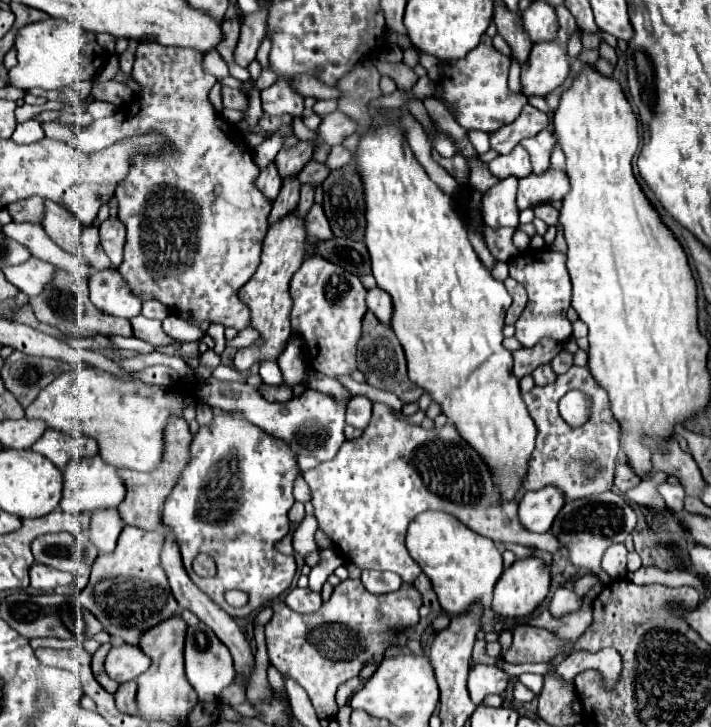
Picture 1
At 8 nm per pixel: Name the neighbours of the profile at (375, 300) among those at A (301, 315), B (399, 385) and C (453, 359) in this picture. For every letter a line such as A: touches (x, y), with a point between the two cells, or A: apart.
A: touches (365, 299)
B: touches (378, 318)
C: touches (391, 301)

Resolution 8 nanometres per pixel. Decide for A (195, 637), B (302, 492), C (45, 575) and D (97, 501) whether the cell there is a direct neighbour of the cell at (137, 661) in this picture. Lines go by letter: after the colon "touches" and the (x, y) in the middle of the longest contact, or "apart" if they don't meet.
A: apart
B: apart
C: apart
D: apart

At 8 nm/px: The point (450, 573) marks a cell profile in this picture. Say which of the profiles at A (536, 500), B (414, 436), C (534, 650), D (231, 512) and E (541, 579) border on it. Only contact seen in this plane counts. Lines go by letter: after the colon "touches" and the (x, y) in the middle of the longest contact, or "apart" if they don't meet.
A: apart
B: touches (454, 517)
C: apart
D: apart
E: touches (494, 586)

